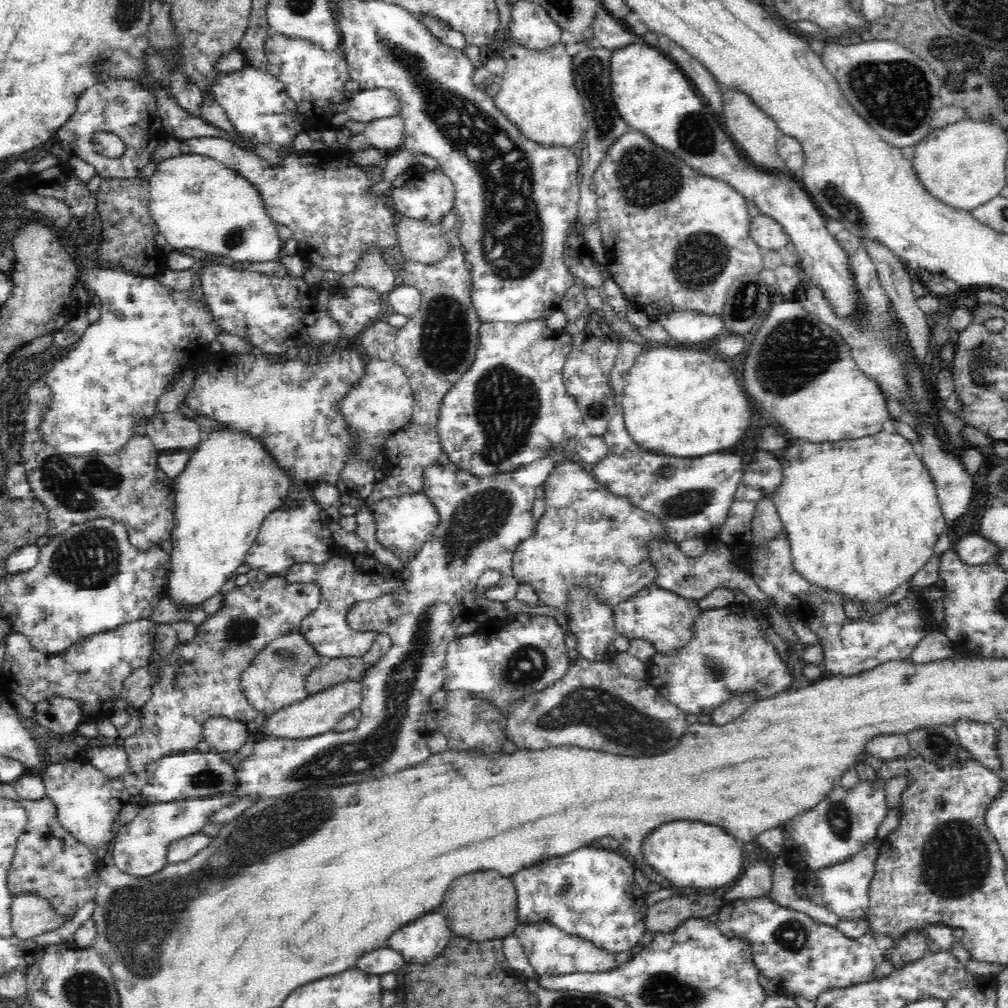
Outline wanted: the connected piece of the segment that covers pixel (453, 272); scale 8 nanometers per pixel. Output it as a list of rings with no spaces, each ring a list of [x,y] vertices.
[[[452,218],[446,224],[444,236],[450,240],[450,249],[442,260],[434,264],[407,261],[395,266],[400,284],[422,291],[420,308],[409,317],[408,322],[398,328],[389,325],[385,319],[378,320],[362,332],[362,348],[368,358],[394,359],[406,371],[414,391],[410,417],[413,426],[408,424],[408,429],[398,430],[386,440],[389,471],[374,484],[372,494],[364,500],[366,505],[382,498],[418,492],[424,487],[424,470],[438,465],[440,456],[445,453],[437,428],[444,396],[452,390],[452,386],[456,386],[456,382],[472,368],[476,360],[479,330],[483,322],[478,318],[472,303],[472,269],[466,262],[460,242],[459,224]]]

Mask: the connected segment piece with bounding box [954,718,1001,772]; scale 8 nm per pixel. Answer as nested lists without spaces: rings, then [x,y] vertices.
[[[958,718],[954,722],[959,745],[972,754],[973,760],[998,772],[999,756],[995,750],[994,724],[990,722],[974,722],[970,718]]]

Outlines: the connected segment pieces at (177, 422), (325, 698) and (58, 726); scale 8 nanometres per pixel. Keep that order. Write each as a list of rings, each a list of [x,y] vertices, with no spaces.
[[[162,413],[162,421],[162,430],[156,430],[151,420],[145,422],[147,436],[159,452],[188,451],[202,441],[201,426],[184,413]]]
[[[346,680],[336,684],[324,692],[318,692],[315,696],[307,696],[305,700],[294,702],[290,706],[278,709],[263,720],[260,730],[264,730],[264,736],[271,738],[298,740],[324,734],[335,727],[335,724],[353,708],[359,707],[363,702],[362,683],[354,680]]]
[[[52,697],[35,706],[36,722],[58,734],[71,733],[85,721],[81,703],[72,698]]]

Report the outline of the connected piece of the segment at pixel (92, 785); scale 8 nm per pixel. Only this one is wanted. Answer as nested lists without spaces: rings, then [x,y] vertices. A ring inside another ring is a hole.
[[[84,752],[71,760],[48,761],[43,766],[41,777],[44,779],[46,797],[50,798],[57,808],[58,820],[64,828],[74,833],[76,839],[96,847],[98,857],[110,850],[114,832],[112,823],[118,812],[129,803],[131,795],[120,779],[111,779],[88,762]]]

